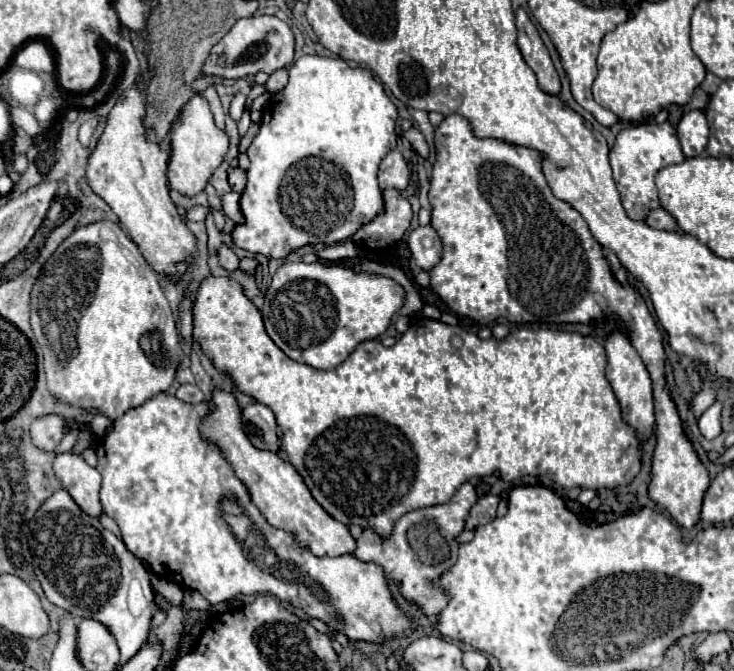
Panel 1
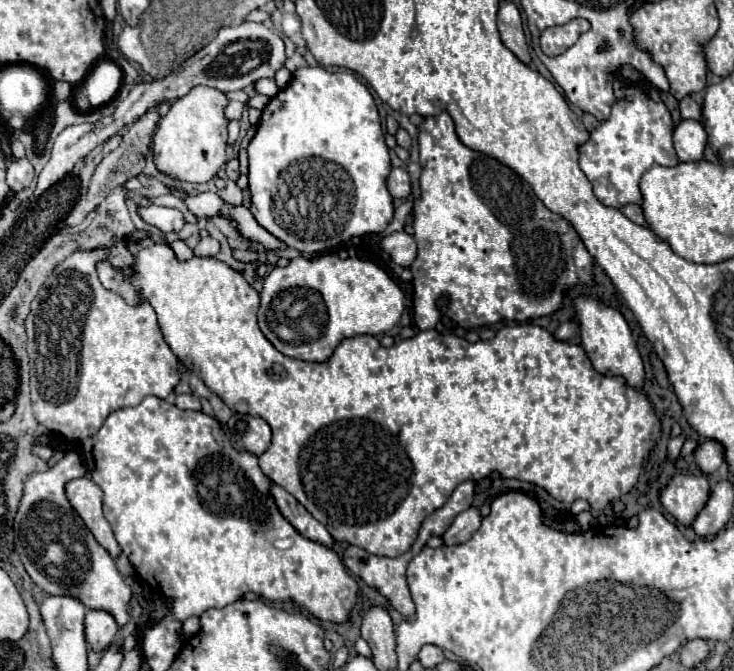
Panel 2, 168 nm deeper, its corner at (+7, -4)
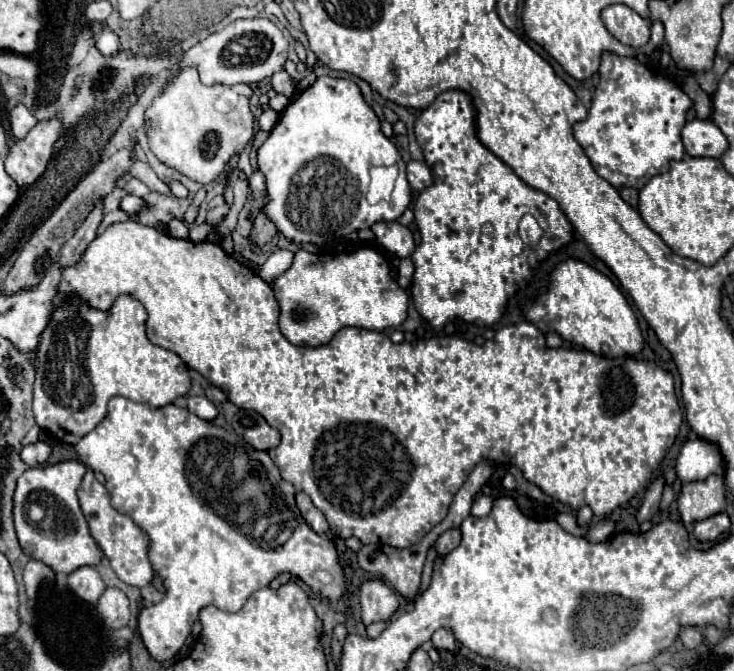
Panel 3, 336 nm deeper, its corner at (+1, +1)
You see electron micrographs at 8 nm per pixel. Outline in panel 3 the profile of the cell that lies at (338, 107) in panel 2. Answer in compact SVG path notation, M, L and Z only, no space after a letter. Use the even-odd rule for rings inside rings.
M318 76L312 86L298 92L294 100L290 100L290 104L280 112L280 118L272 128L268 140L258 148L258 168L266 176L268 196L268 204L262 208L262 212L276 224L278 232L294 244L326 244L328 240L348 236L350 232L362 228L370 228L376 222L398 220L398 216L404 212L404 206L408 206L410 202L408 190L402 190L402 196L396 198L396 204L380 202L376 206L368 204L364 194L368 192L368 168L394 164L400 170L396 186L408 186L406 164L402 162L396 146L382 134L380 120L364 100L358 84L348 78Z

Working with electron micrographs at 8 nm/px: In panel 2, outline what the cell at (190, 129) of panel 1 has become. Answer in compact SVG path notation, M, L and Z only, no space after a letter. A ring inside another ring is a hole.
M194 87L184 97L170 105L170 111L162 117L154 135L154 163L156 167L180 181L206 183L216 177L218 169L226 163L226 139L228 139L228 119L224 109L228 97L210 87Z

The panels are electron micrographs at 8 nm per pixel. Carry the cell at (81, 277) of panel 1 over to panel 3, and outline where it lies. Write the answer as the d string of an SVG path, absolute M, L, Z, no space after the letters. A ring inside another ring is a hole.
M126 294L118 296L108 310L96 310L96 308L92 308L86 300L76 298L76 296L68 296L68 298L60 300L60 302L56 304L54 312L50 314L48 326L44 328L44 334L40 336L40 346L38 346L38 356L36 356L34 416L36 416L36 424L38 424L42 430L50 430L50 432L52 432L54 436L58 436L62 442L74 446L76 442L80 442L80 438L84 438L84 434L92 432L92 430L100 424L100 420L102 420L104 414L106 414L106 404L108 404L108 400L110 400L112 396L116 396L116 394L118 394L118 396L124 396L124 398L130 398L130 400L134 400L134 402L148 402L150 406L160 408L160 406L170 404L174 398L188 394L188 390L190 390L188 366L182 362L182 358L180 358L178 354L174 354L174 352L170 352L170 350L164 350L164 348L160 348L160 346L156 346L156 344L152 344L152 342L148 340L148 336L146 336L146 310L144 310L144 306L142 306L138 300L134 300L132 296L126 296Z

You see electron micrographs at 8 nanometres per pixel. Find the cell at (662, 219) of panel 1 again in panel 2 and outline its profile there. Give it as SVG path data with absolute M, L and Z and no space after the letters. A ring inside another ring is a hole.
M630 203L630 205L620 207L620 211L622 211L630 221L634 221L634 223L638 223L638 225L646 225L646 221L644 221L644 213L642 213L642 207L640 207L640 205Z

